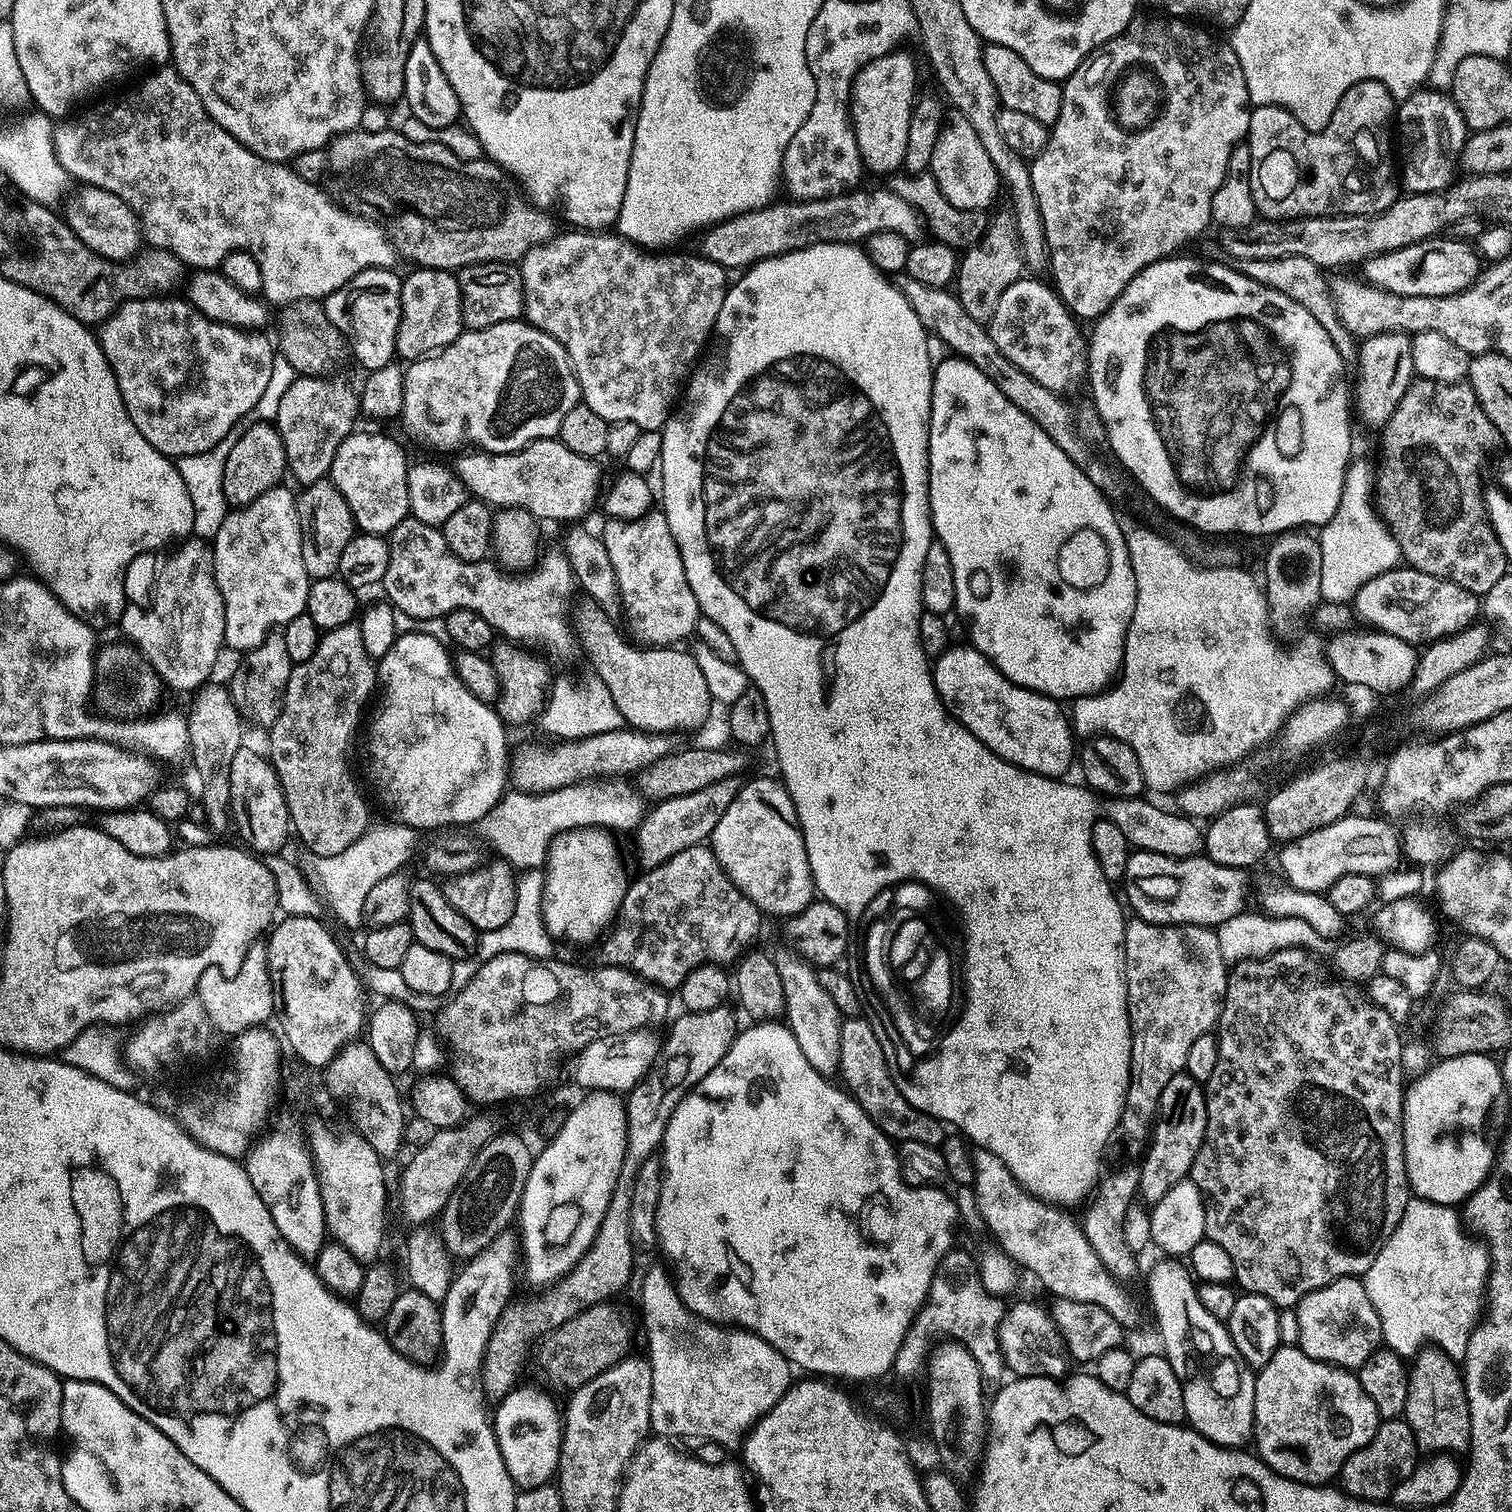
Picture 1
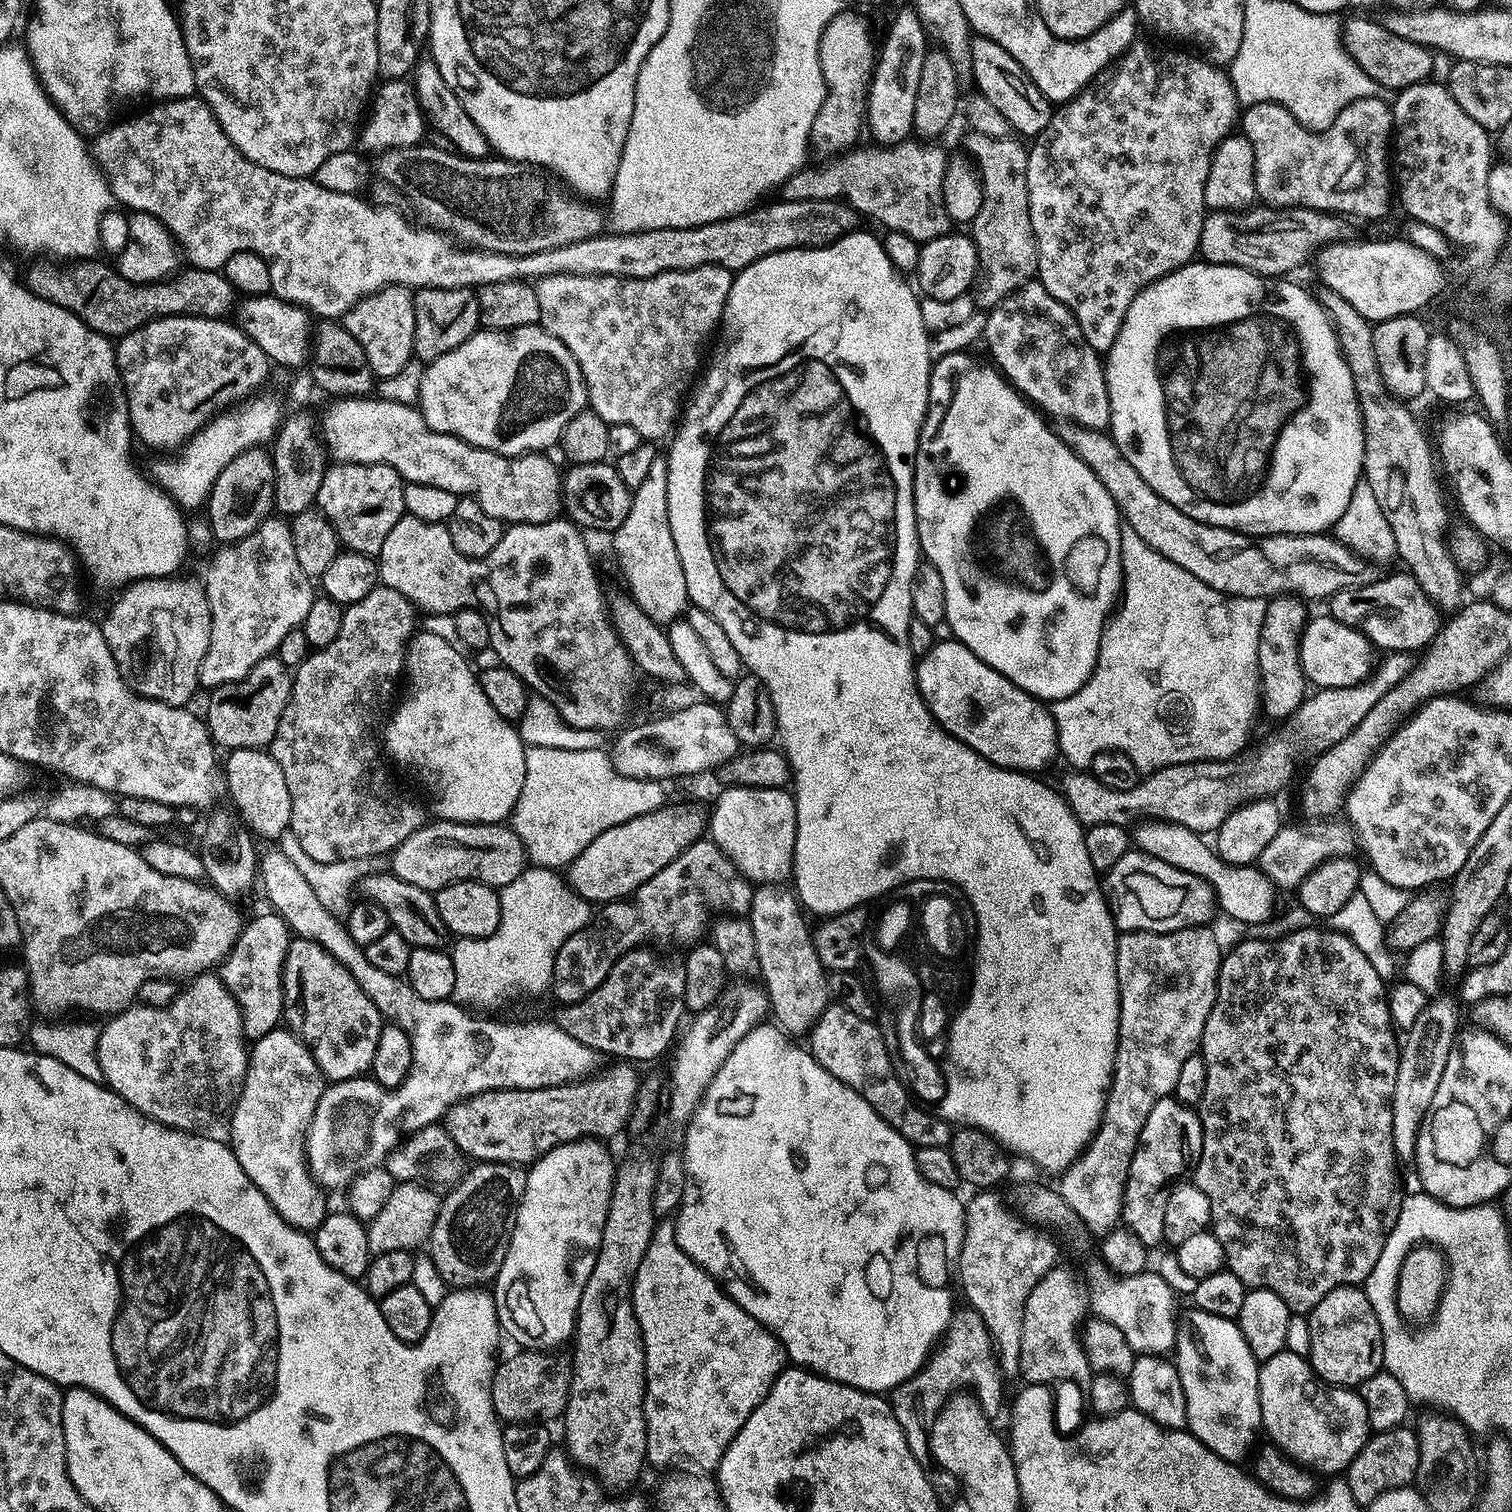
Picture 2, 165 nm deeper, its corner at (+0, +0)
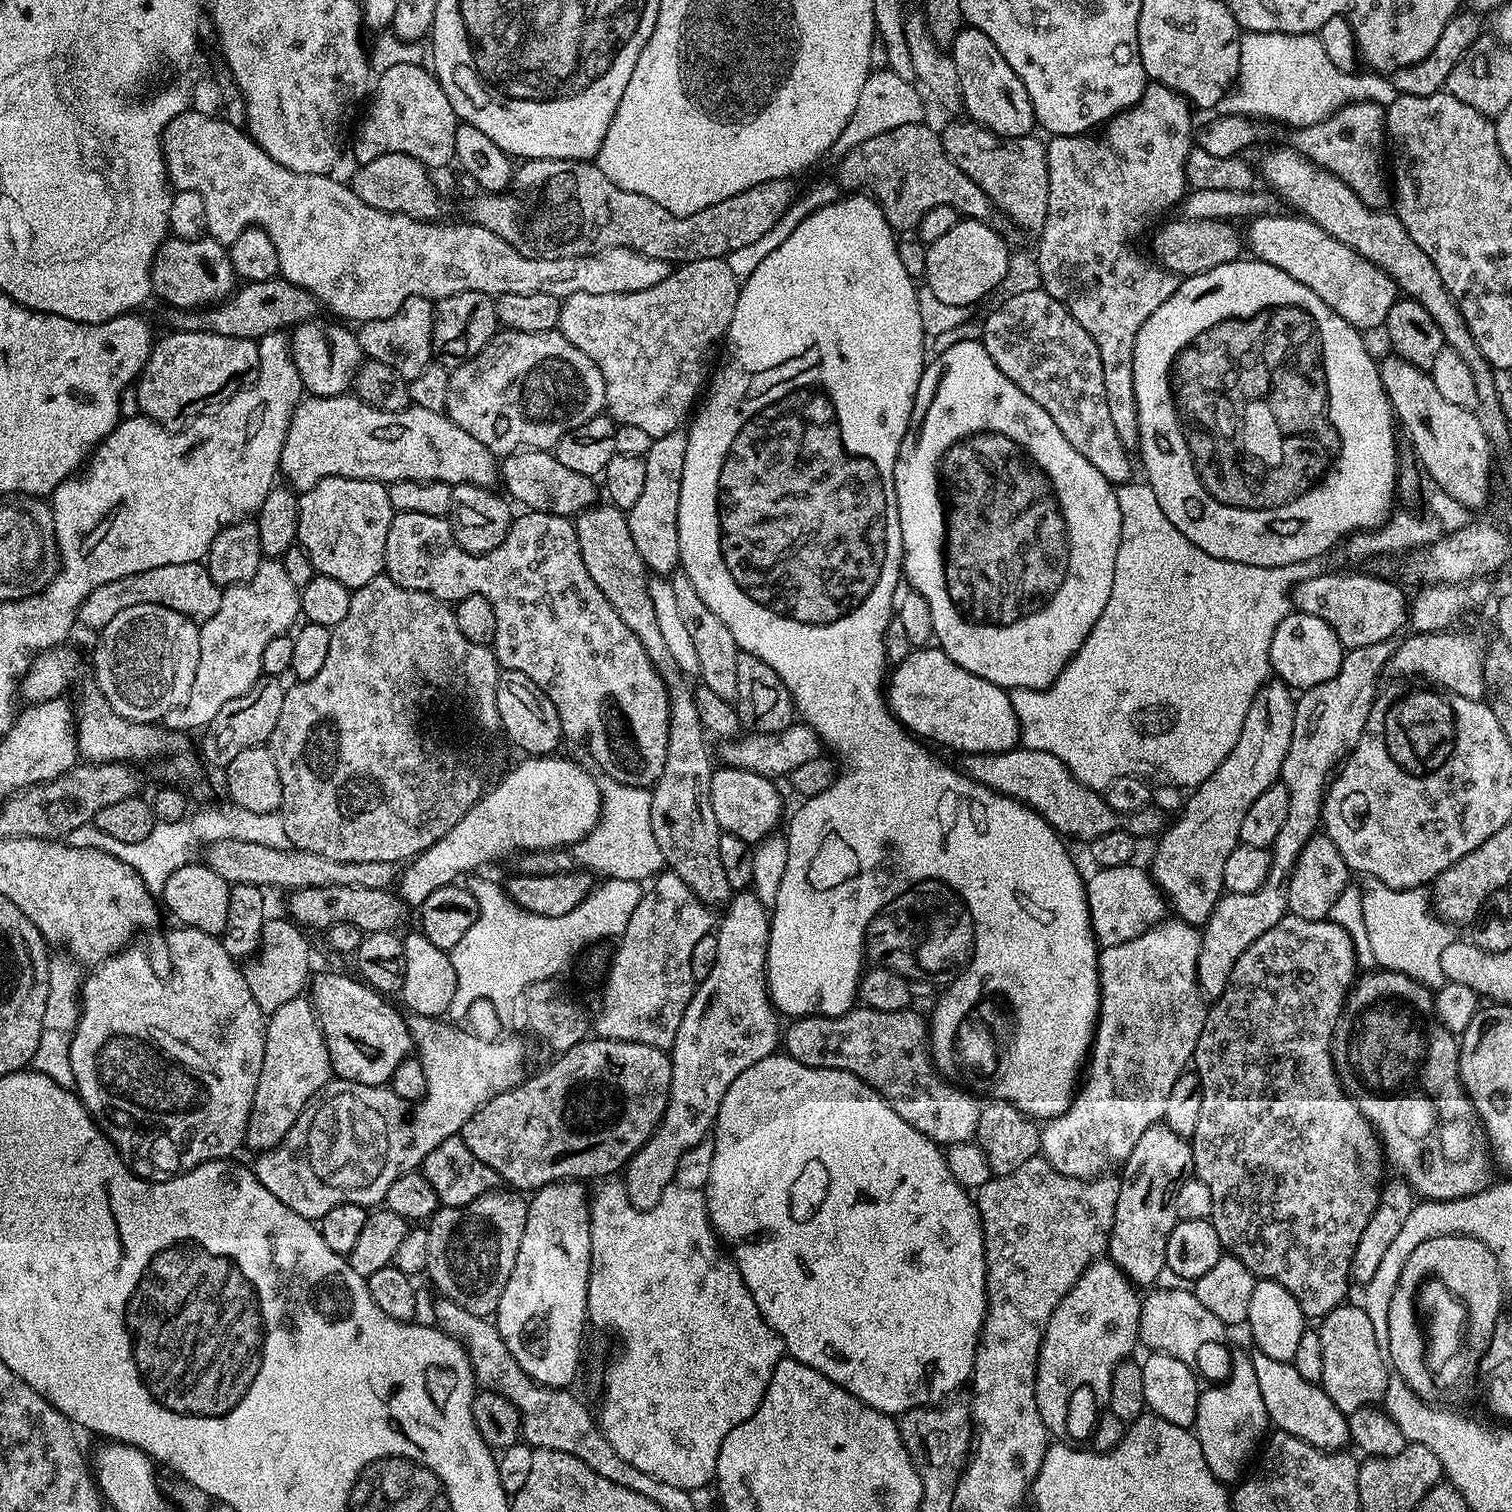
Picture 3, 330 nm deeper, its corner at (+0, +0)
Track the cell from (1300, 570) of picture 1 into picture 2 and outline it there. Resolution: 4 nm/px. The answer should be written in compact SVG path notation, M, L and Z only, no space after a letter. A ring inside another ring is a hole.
M1277 596L1267 601L1268 609L1258 638L1258 704L1272 720L1287 721L1306 699L1306 681L1300 665L1300 635L1310 619L1305 601L1299 596Z

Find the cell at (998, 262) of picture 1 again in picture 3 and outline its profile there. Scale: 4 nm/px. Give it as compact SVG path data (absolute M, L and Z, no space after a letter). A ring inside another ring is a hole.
M956 120L939 129L942 146L954 166L987 194L997 213L1005 212L1018 227L1032 234L1040 233L1048 205L1048 149L1045 141L1040 141L1036 134L997 136L982 124L964 120Z

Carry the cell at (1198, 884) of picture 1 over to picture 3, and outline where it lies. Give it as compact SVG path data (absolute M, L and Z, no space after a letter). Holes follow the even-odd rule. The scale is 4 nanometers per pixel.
M1135 863L1123 864L1122 866L1114 866L1113 868L1096 868L1093 876L1090 875L1086 880L1086 891L1088 893L1089 909L1104 908L1104 928L1097 927L1095 929L1096 943L1101 949L1110 946L1118 946L1127 940L1138 938L1138 934L1148 932L1151 928L1155 928L1157 924L1165 919L1166 913L1166 897L1160 888L1152 879L1147 871L1144 872L1140 868L1136 868Z

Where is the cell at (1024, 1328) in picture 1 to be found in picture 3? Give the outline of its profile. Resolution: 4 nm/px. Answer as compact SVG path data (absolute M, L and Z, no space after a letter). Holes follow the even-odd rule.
M1111 1259L1093 1260L1074 1282L1074 1286L1058 1302L1056 1309L1050 1314L1050 1320L1044 1331L1042 1346L1036 1363L1036 1389L1034 1402L1038 1402L1038 1418L1046 1426L1053 1437L1064 1438L1068 1432L1068 1407L1072 1404L1072 1395L1076 1388L1089 1388L1094 1399L1100 1406L1107 1405L1110 1398L1110 1382L1117 1364L1133 1355L1132 1347L1137 1347L1140 1335L1140 1306L1141 1297L1136 1297L1137 1289L1133 1287L1127 1276Z

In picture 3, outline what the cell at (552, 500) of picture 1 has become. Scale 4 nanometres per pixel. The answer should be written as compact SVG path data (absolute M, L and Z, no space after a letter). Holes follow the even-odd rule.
M345 394L301 399L282 446L279 471L297 493L310 490L322 478L331 476L381 482L425 480L453 486L473 484L479 488L492 488L498 480L498 460L489 448L478 442L478 438L466 434L466 430L462 430L462 426L458 426L444 412L422 410L415 406L400 412L387 412L373 408L355 395Z

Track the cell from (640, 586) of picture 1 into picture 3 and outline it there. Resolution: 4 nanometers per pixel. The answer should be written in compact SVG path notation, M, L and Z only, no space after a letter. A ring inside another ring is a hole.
M684 430L653 439L648 455L644 457L646 483L642 485L642 494L626 512L634 546L638 546L638 554L642 554L642 562L652 574L671 574L680 568L678 498L682 490L682 466L686 462L687 441L688 434Z

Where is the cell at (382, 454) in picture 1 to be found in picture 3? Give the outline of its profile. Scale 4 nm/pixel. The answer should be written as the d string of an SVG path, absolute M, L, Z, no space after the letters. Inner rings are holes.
M331 476L322 478L310 490L299 493L298 526L295 543L308 555L313 573L335 578L349 590L366 586L375 576L384 572L384 555L386 554L386 534L394 515L390 506L390 494L387 487L378 480L359 480Z

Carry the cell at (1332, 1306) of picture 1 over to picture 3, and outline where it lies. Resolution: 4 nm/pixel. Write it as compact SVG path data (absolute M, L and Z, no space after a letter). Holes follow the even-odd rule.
M1345 1302L1330 1310L1330 1314L1326 1314L1319 1321L1318 1331L1322 1342L1322 1376L1319 1383L1330 1398L1330 1402L1334 1402L1334 1406L1338 1406L1338 1410L1345 1414L1368 1405L1379 1405L1388 1389L1390 1365L1386 1353L1378 1350L1378 1338L1374 1338L1370 1314L1366 1314L1366 1310L1359 1303Z

